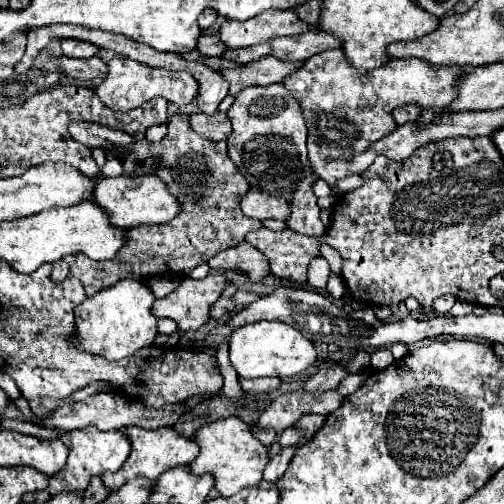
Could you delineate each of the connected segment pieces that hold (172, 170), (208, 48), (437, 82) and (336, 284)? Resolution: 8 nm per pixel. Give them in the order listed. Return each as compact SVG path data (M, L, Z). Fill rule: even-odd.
M177 113L175 117L169 119L169 133L159 143L149 143L147 139L143 139L143 141L131 141L131 137L127 133L117 131L117 129L109 129L109 127L97 125L97 123L71 123L69 125L69 135L73 135L73 139L77 139L79 143L85 143L91 149L95 149L97 145L99 147L123 147L123 149L127 149L127 155L121 161L123 171L127 175L135 173L139 169L139 163L145 161L147 157L155 157L155 155L175 155L173 163L167 163L167 157L165 157L165 163L157 171L153 171L153 173L167 183L169 191L181 201L181 207L183 207L181 209L181 215L177 215L173 221L169 221L165 225L149 225L149 227L129 229L127 231L129 241L113 257L113 261L91 261L91 259L87 259L83 255L77 255L75 257L75 265L71 265L71 275L75 275L83 283L85 293L89 297L95 295L101 289L107 289L107 287L115 285L121 279L127 279L127 277L129 279L137 279L137 281L147 281L147 279L153 279L153 277L157 279L157 277L167 277L167 275L171 275L171 277L177 277L177 275L183 277L191 269L195 269L197 265L209 261L219 251L239 245L249 229L259 229L261 227L261 221L249 219L247 215L243 215L243 211L239 207L239 197L249 191L249 183L237 171L235 163L229 159L225 141L217 141L215 143L215 141L207 141L205 137L199 137L197 133L193 133L191 127L189 127L189 115L187 113Z
M219 33L201 35L197 49L199 49L201 55L211 55L211 57L221 57L221 55L227 51L225 43L219 39Z
M331 49L307 59L299 71L291 73L285 79L285 87L303 107L303 115L309 129L307 147L309 147L309 161L313 165L313 171L329 185L335 185L339 179L351 175L347 171L347 161L353 155L367 151L375 141L395 131L395 119L391 115L395 107L409 103L421 107L439 107L439 109L447 107L457 97L457 79L461 79L461 75L465 75L465 67L433 67L423 59L391 59L387 65L379 69L357 71L345 59L345 51Z
M331 273L331 279L329 279L329 283L327 283L327 295L329 295L333 301L337 301L337 299L343 297L343 291L345 291L343 281L341 281L337 275Z

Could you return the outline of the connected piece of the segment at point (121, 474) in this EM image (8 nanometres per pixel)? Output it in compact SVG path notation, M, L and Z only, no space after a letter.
M171 425L161 427L161 429L153 429L153 431L145 431L145 429L137 429L137 427L127 427L125 429L129 439L131 439L131 455L127 457L127 461L123 463L123 467L115 473L105 473L101 475L105 487L109 487L109 491L117 491L121 485L127 483L127 479L135 479L139 475L145 475L149 479L159 479L159 475L167 469L173 469L177 465L189 465L197 455L199 455L199 447L193 439L187 439L183 435L179 435Z

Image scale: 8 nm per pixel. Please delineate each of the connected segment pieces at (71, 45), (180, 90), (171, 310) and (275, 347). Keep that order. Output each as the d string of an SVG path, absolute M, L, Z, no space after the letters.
M63 39L61 43L63 47L63 55L67 57L95 57L99 55L99 47L93 45L93 43L87 43L87 41L77 41L77 39Z
M115 57L113 61L109 61L109 73L105 81L99 87L95 87L97 97L105 103L105 107L113 111L131 111L153 97L163 97L169 103L183 107L197 97L197 91L199 91L199 83L187 71L157 69L157 67L143 65L139 61L127 59L127 57Z
M213 273L199 281L183 279L171 295L153 303L153 315L173 319L183 333L195 331L209 321L209 309L229 285L231 281L225 275Z
M279 321L247 323L229 337L229 361L241 377L293 377L313 365L315 359L313 343L291 325Z

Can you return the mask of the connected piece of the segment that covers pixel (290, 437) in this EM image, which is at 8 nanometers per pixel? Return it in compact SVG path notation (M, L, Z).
M289 427L289 429L279 437L279 443L281 443L281 447L287 447L287 445L299 443L299 439L301 439L301 433L299 433L295 427Z

